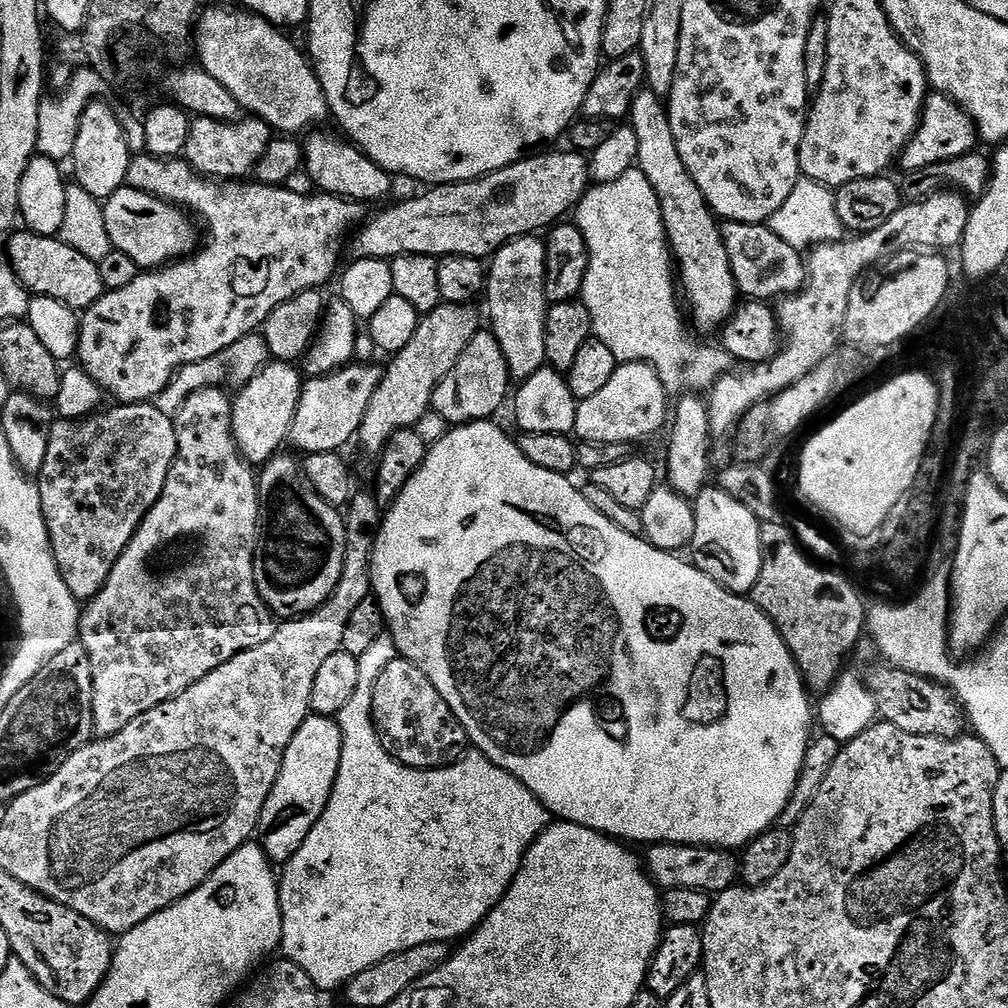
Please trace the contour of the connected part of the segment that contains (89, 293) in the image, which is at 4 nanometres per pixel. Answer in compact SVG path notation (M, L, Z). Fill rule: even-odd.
M16 230L8 237L6 247L6 259L18 282L32 296L54 298L73 308L76 313L83 314L105 294L99 263L86 258L85 254L68 245L60 236L43 236L37 232Z

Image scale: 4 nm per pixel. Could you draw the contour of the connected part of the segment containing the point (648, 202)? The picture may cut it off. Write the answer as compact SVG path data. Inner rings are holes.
M639 167L631 168L626 174L622 174L622 178L614 178L614 182L606 182L605 184L596 184L589 187L580 203L574 209L574 223L577 228L582 230L582 238L586 238L586 246L588 247L588 269L586 270L586 278L582 282L579 299L584 301L586 310L590 310L592 336L602 341L609 348L610 354L614 354L617 362L620 364L649 364L660 376L665 392L672 398L679 398L685 394L707 393L723 376L728 375L729 372L737 367L737 360L729 352L723 350L715 352L712 348L699 348L698 345L691 344L684 337L684 326L680 322L680 312L676 309L675 292L678 292L678 290L677 287L675 290L672 286L672 280L674 284L674 257L668 247L668 232L664 228L660 199L658 194L654 194L654 186L650 186L646 174L642 174Z

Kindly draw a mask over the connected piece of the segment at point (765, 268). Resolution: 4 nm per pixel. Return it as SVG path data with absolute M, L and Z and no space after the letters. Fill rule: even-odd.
M725 221L721 225L723 242L730 257L737 291L747 299L770 302L795 295L807 280L807 263L801 251L782 241L766 224Z

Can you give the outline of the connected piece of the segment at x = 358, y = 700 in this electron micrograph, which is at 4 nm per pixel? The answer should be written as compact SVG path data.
M385 634L379 636L370 645L366 654L358 658L358 687L350 697L350 702L342 706L342 710L334 718L342 730L342 762L338 766L338 778L334 782L334 790L330 794L330 802L326 802L326 810L322 810L322 818L318 818L316 825L306 834L306 842L294 854L294 858L283 865L282 875L279 877L280 909L282 910L282 938L280 948L287 959L295 962L314 982L314 986L324 994L335 988L343 989L362 970L370 970L370 966L378 966L386 958L394 954L402 954L402 950L414 950L414 946L422 946L422 942L455 942L463 941L469 936L498 906L498 902L506 894L506 890L514 882L524 855L530 846L544 833L550 823L550 814L538 802L538 798L514 774L502 770L490 758L475 750L465 752L464 757L442 768L411 768L398 762L384 749L378 738L376 728L372 724L372 684L390 666L390 662L398 659L396 644L392 637Z

